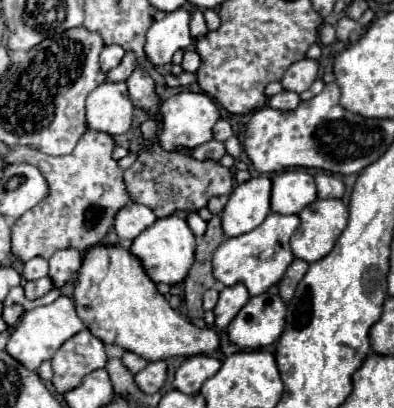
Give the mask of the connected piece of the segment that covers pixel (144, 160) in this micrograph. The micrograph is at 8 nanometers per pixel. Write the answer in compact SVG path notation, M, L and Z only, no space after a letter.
M152 142L150 148L140 148L138 160L124 172L124 180L132 202L152 208L158 218L174 212L196 212L204 208L212 196L224 196L232 192L232 174L228 168L214 160L194 160L186 148L166 152L156 142Z

